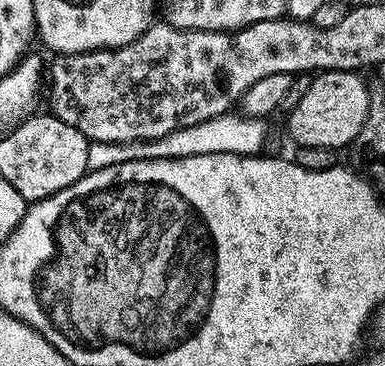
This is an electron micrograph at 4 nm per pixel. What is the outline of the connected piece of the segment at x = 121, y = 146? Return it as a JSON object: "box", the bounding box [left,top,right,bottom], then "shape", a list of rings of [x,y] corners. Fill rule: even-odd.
{"box":[87,114,265,172],"shape":[[[229,114],[216,115],[213,119],[199,121],[193,125],[180,127],[170,132],[160,141],[128,141],[126,143],[90,142],[87,149],[89,171],[108,172],[108,167],[116,168],[123,161],[132,159],[182,159],[203,153],[235,153],[236,155],[255,155],[262,149],[265,139],[265,127],[262,118],[244,117]],[[231,120],[231,123],[229,121]]]}

